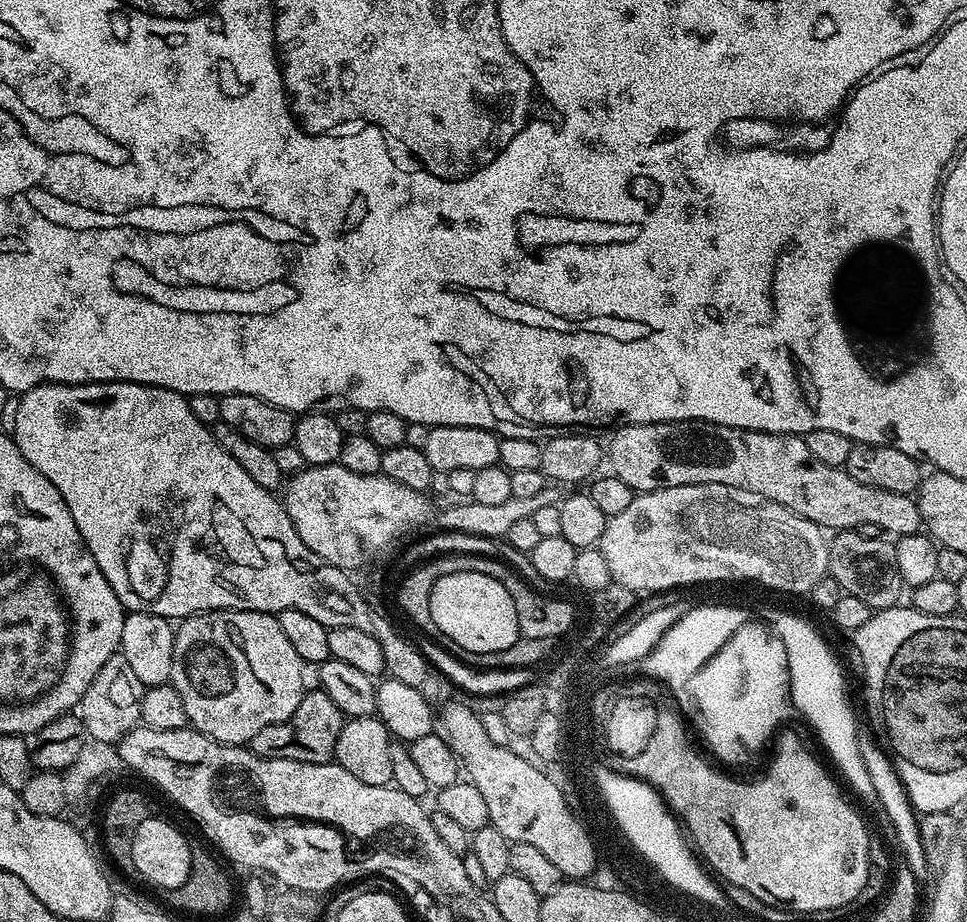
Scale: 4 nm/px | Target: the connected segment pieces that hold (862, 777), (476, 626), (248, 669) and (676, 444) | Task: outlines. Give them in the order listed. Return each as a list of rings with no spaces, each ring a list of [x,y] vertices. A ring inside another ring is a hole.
[[[782,613],[776,624],[774,623],[774,631],[786,646],[793,707],[797,711],[802,710],[808,719],[807,727],[819,740],[824,755],[828,757],[839,779],[861,801],[864,799],[866,803],[872,804],[871,806],[879,805],[873,780],[866,770],[865,763],[862,762],[861,751],[858,748],[858,718],[851,702],[848,701],[848,684],[844,681],[844,668],[840,665],[839,658],[832,653],[831,646],[820,637],[819,630],[814,625],[807,624],[800,616]]]
[[[451,572],[434,582],[428,597],[433,629],[440,631],[449,645],[457,644],[462,651],[473,652],[473,657],[511,653],[516,640],[521,639],[514,598],[495,578],[473,572]]]
[[[199,612],[175,625],[170,683],[182,694],[188,723],[223,744],[251,745],[258,730],[286,722],[298,710],[306,685],[306,665],[282,634],[275,615],[266,612]]]
[[[691,420],[670,424],[625,424],[617,427],[612,434],[612,441],[606,444],[606,460],[612,463],[611,475],[622,478],[622,482],[626,482],[626,486],[630,486],[636,494],[670,486],[721,484],[778,502],[786,510],[814,522],[822,530],[856,530],[862,524],[869,524],[878,526],[881,533],[889,537],[899,538],[922,528],[920,508],[911,495],[890,494],[890,490],[878,490],[862,486],[862,482],[854,482],[854,478],[850,478],[843,468],[831,468],[826,466],[826,462],[818,462],[818,458],[806,450],[803,436],[741,430],[710,422],[699,422],[698,426],[694,426]]]

